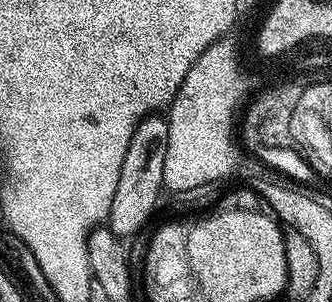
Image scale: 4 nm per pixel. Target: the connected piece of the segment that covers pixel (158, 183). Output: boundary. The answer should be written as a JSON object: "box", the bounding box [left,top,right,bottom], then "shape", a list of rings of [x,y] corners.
{"box":[108,114,170,241],"shape":[[[165,114],[146,115],[134,126],[128,153],[124,153],[124,165],[120,165],[120,181],[114,183],[116,193],[108,208],[108,226],[119,239],[126,241],[138,235],[153,217],[164,191],[164,157],[169,151],[170,121]]]}

